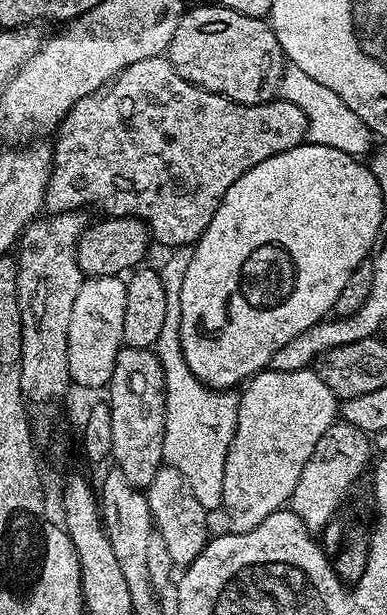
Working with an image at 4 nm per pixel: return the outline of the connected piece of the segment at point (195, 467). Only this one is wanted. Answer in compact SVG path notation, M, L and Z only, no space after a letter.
M174 247L166 255L169 256L165 264L160 264L159 270L163 289L167 289L167 321L163 321L163 330L159 332L155 344L165 378L163 460L168 466L179 469L179 473L191 481L191 489L195 489L195 497L199 497L199 505L203 505L206 512L213 513L216 507L218 510L223 504L223 465L227 465L227 453L235 437L239 395L233 389L214 391L191 373L179 337L179 293L183 289L183 277L191 265L193 247Z

